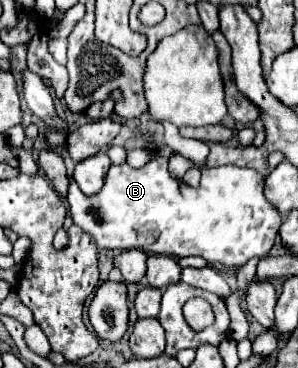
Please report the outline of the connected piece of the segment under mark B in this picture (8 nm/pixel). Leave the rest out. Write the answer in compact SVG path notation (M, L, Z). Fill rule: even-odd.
M155 157L139 169L123 165L111 165L105 178L105 185L95 195L83 195L77 183L69 177L67 187L67 203L69 213L75 225L95 237L101 249L141 249L153 255L171 255L171 257L187 257L199 255L209 263L243 267L253 257L267 257L273 249L277 231L281 227L281 213L273 203L269 203L263 195L265 177L249 167L209 167L203 171L197 187L191 187L179 179L173 179L167 171L167 157Z

